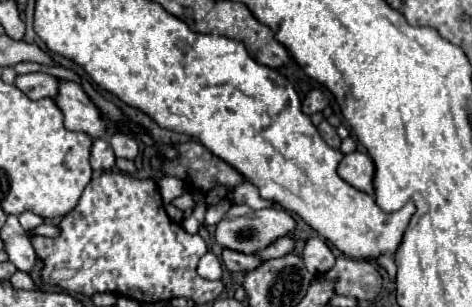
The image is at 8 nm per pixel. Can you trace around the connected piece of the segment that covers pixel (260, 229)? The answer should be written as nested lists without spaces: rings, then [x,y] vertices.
[[[232,205],[228,213],[222,217],[222,221],[216,225],[216,241],[220,247],[228,247],[228,249],[242,251],[242,253],[256,253],[258,249],[264,249],[274,239],[290,233],[294,227],[296,223],[290,217],[290,213],[280,207],[254,211],[248,205]]]

